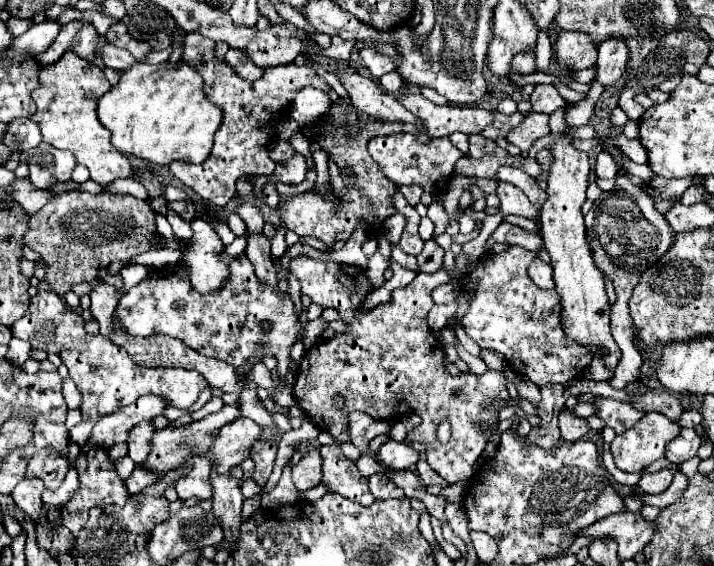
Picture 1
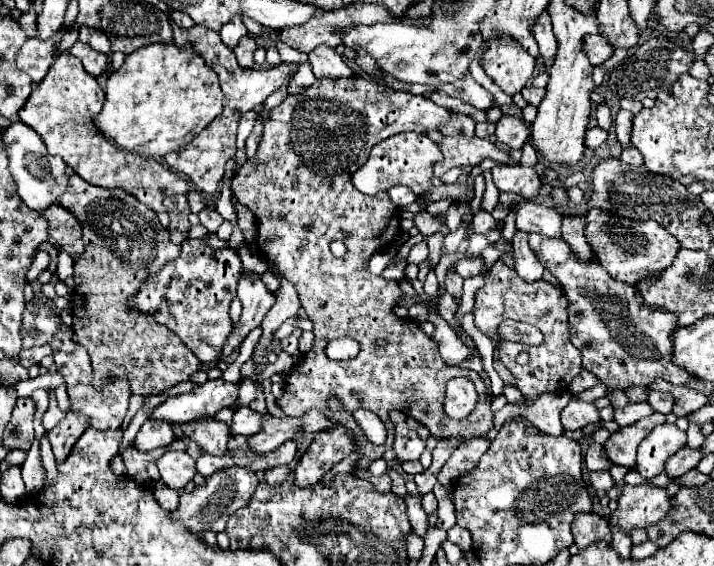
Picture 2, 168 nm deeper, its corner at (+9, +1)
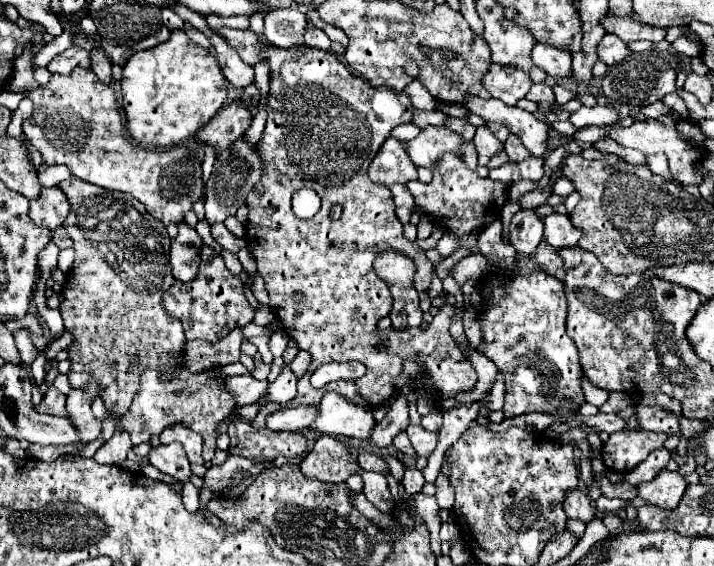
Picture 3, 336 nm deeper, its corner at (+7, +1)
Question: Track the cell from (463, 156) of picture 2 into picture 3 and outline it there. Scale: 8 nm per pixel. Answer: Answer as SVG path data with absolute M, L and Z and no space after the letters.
M427 127L419 133L419 137L407 141L405 147L417 167L433 169L443 153L463 157L463 143L465 139L449 127Z

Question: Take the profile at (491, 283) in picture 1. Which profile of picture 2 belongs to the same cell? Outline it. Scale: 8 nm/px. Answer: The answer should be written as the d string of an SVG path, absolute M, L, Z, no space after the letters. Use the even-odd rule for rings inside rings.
M497 261L487 277L485 277L485 287L477 291L475 295L475 325L493 341L499 343L499 357L507 365L507 369L515 377L517 389L533 399L541 393L559 393L559 391L569 391L571 381L575 375L581 371L581 353L569 343L569 331L565 327L567 323L567 299L563 291L543 279L535 283L523 281L515 269L505 267L501 261ZM505 321L525 321L535 325L543 333L543 343L539 347L527 347L521 343L511 343L503 341L497 335L497 327ZM519 353L529 353L529 363L527 365L517 365L515 357Z

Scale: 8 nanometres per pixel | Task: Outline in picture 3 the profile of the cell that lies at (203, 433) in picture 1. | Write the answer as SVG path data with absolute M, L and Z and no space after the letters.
M283 407L267 415L269 431L303 431L311 421L317 407Z

